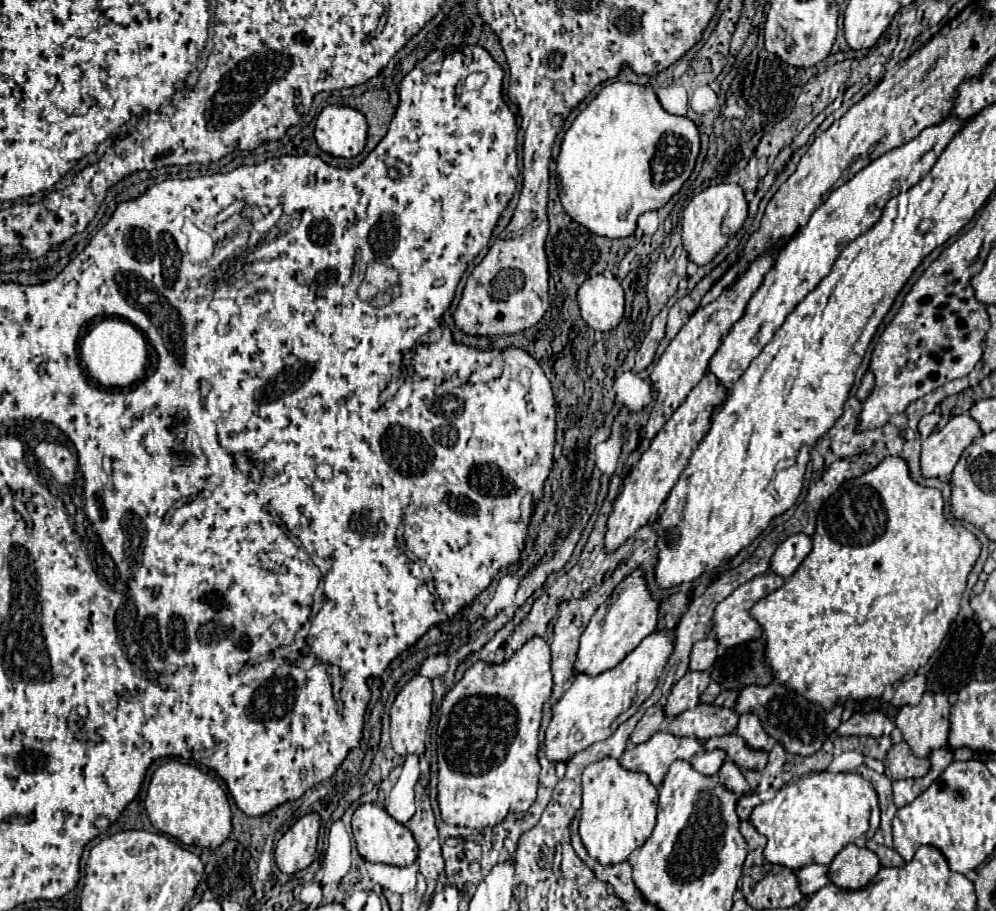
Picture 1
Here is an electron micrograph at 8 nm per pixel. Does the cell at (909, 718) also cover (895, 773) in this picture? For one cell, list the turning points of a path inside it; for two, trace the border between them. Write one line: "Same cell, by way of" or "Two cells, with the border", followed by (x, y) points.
Two cells, with the border (904, 741), (908, 743), (914, 755), (917, 755), (918, 757), (929, 758)

